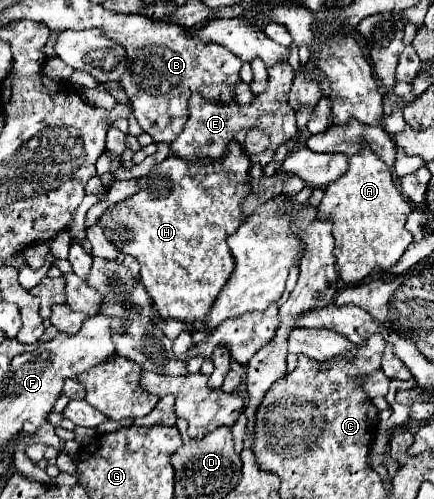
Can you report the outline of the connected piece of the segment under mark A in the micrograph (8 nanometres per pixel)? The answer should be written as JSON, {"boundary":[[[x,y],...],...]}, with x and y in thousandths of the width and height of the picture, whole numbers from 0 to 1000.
{"boundary":[[[839,287],[834,299],[802,319],[802,343],[788,355],[779,355],[779,363],[765,363],[760,371],[751,371],[747,395],[737,407],[737,427],[733,427],[733,439],[760,439],[770,447],[770,463],[765,463],[770,511],[774,511],[774,527],[779,527],[779,547],[793,567],[820,571],[820,567],[839,563],[843,555],[853,555],[862,547],[862,539],[871,539],[871,535],[894,539],[926,515],[926,507],[949,487],[949,471],[931,455],[945,423],[949,423],[949,415],[935,403],[935,395],[926,391],[926,383],[917,379],[899,339]]]}

